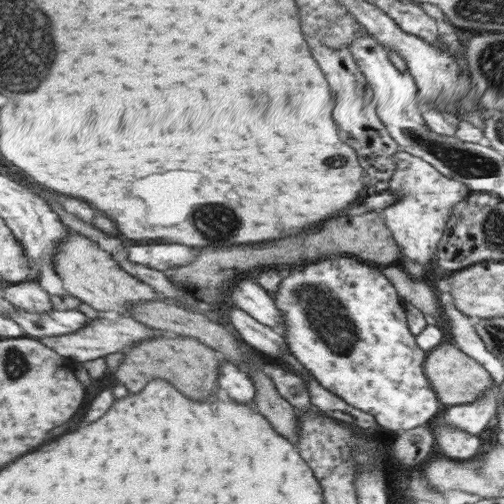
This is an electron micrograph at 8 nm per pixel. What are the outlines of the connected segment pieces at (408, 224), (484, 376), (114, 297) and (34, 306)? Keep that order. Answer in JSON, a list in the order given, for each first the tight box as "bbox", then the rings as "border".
[{"bbox":[382,149,472,268],"border":[[[402,149],[397,150],[393,157],[397,166],[392,168],[386,190],[393,193],[397,200],[382,209],[382,215],[389,232],[393,232],[393,240],[401,248],[399,265],[403,262],[413,262],[427,268],[430,266],[429,262],[433,254],[436,254],[435,246],[444,234],[444,224],[448,222],[449,213],[457,203],[461,202],[461,199],[470,198],[472,194],[465,184],[461,184],[461,181],[443,176],[425,160],[411,156]]]},{"bbox":[424,343,493,408],"border":[[[440,343],[427,353],[424,371],[444,408],[480,400],[485,396],[485,390],[493,386],[491,376],[481,364],[461,352],[456,345],[449,343]]]},{"bbox":[55,232,161,315],"border":[[[69,232],[67,240],[59,244],[55,258],[55,271],[63,280],[67,294],[88,304],[100,314],[113,310],[125,315],[131,306],[161,298],[149,284],[133,276],[131,269],[128,269],[119,257],[102,249],[97,241],[85,235]]]},{"bbox":[3,280,53,314],"border":[[[38,280],[13,284],[3,292],[3,297],[12,305],[27,312],[45,314],[53,310],[50,295],[43,291]]]}]

